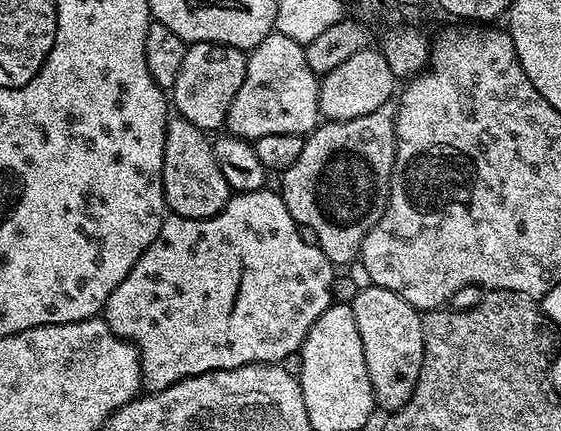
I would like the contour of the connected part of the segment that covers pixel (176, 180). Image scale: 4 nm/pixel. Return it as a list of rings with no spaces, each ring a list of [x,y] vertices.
[[[173,115],[164,131],[164,161],[162,162],[162,182],[164,202],[169,213],[185,216],[191,220],[209,220],[217,216],[226,206],[230,189],[222,170],[218,170],[213,141],[208,140],[205,129],[194,126],[186,118]]]

